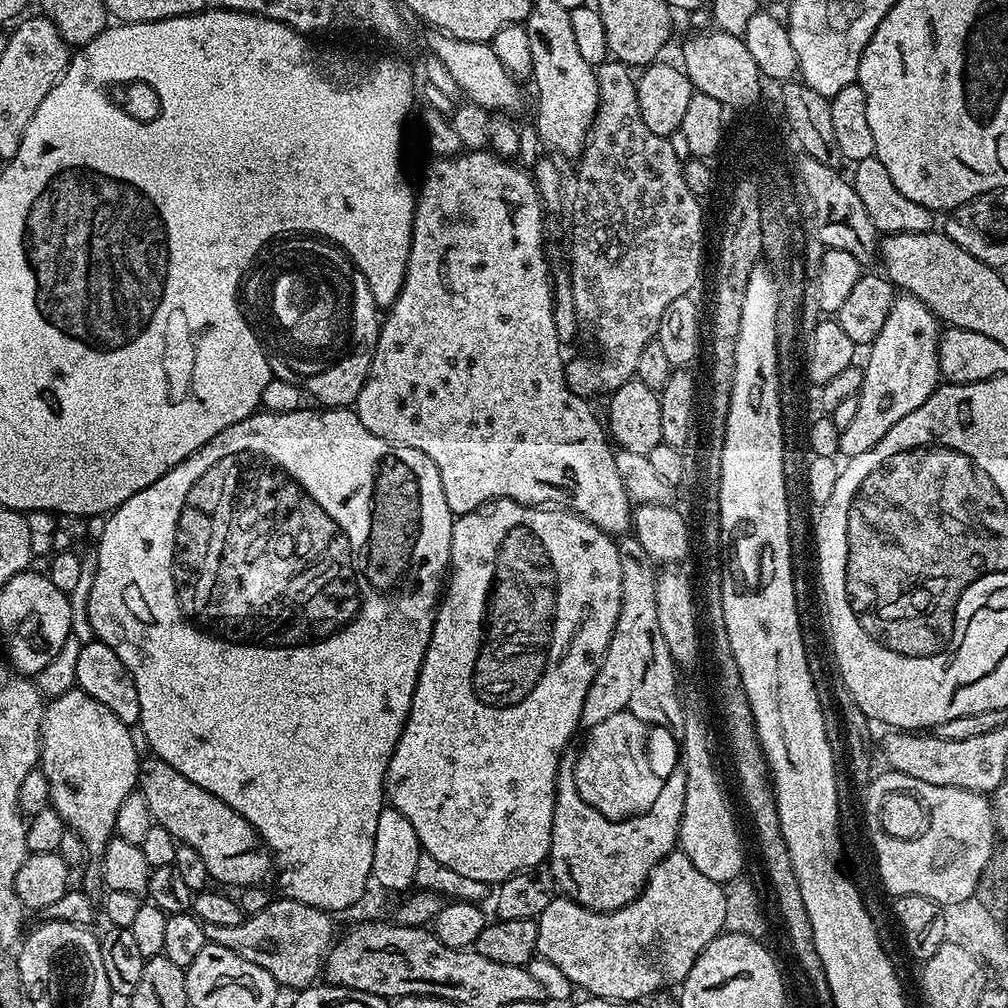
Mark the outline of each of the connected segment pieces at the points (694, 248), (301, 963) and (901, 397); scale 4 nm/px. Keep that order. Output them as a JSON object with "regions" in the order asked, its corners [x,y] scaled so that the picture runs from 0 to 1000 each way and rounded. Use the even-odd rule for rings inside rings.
{"regions":[[[[606,58],[599,61],[591,67],[591,81],[595,103],[591,106],[591,115],[587,118],[587,126],[584,130],[578,151],[573,156],[575,164],[571,167],[571,191],[565,194],[565,210],[567,206],[567,258],[565,257],[565,269],[567,271],[567,291],[569,292],[569,304],[572,314],[580,322],[587,321],[587,329],[591,332],[591,345],[595,348],[595,361],[578,361],[575,357],[564,356],[560,362],[560,378],[563,380],[563,386],[569,391],[580,395],[587,395],[590,389],[606,391],[621,378],[628,376],[633,367],[633,354],[642,341],[648,340],[653,327],[653,319],[657,319],[657,311],[669,296],[677,296],[684,293],[694,274],[694,249],[698,246],[698,210],[694,207],[695,195],[685,192],[685,185],[681,185],[681,177],[677,166],[677,158],[671,152],[668,140],[661,135],[645,133],[641,121],[637,121],[637,113],[633,109],[633,97],[631,96],[631,79],[626,75],[624,64],[616,63]]],[[[283,889],[271,892],[258,902],[254,907],[246,912],[239,913],[232,919],[217,919],[211,916],[201,916],[201,927],[207,936],[224,938],[234,946],[240,948],[246,954],[259,958],[270,969],[275,977],[290,980],[289,982],[301,982],[309,979],[315,971],[320,961],[321,949],[325,947],[326,941],[332,936],[330,908],[321,905],[318,901],[305,899],[304,896],[296,895]]],[[[900,292],[888,295],[875,322],[875,331],[867,335],[860,346],[861,358],[855,361],[857,378],[849,393],[851,408],[847,416],[834,425],[831,442],[832,451],[844,454],[859,450],[899,411],[911,407],[919,395],[923,395],[934,380],[933,364],[929,354],[929,342],[933,340],[934,318],[911,296]]]]}

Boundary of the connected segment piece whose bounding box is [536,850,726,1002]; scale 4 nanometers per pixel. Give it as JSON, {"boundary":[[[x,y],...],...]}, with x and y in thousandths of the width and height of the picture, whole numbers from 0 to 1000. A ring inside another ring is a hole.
{"boundary":[[[668,843],[643,868],[635,888],[619,901],[590,905],[559,887],[553,888],[532,913],[532,943],[584,989],[639,992],[655,986],[650,984],[658,980],[678,976],[694,943],[719,924],[719,915],[717,880],[700,871],[679,845]]]}

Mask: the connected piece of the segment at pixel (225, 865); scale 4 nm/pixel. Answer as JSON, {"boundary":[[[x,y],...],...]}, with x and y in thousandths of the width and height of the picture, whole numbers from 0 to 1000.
{"boundary":[[[147,752],[140,757],[137,785],[145,792],[145,800],[149,800],[152,814],[160,817],[179,837],[192,839],[196,843],[200,855],[204,855],[204,863],[208,863],[210,873],[215,878],[238,877],[237,879],[254,879],[266,865],[268,846],[258,826],[248,819],[220,792],[200,784],[188,772],[179,770],[173,760],[164,754]]]}

